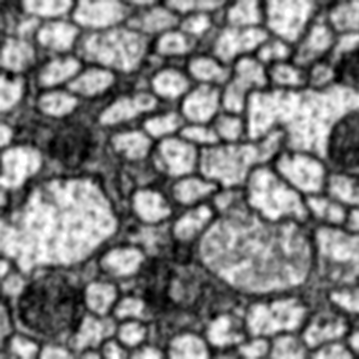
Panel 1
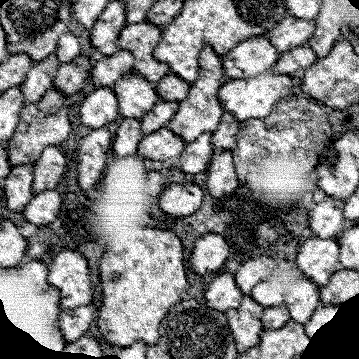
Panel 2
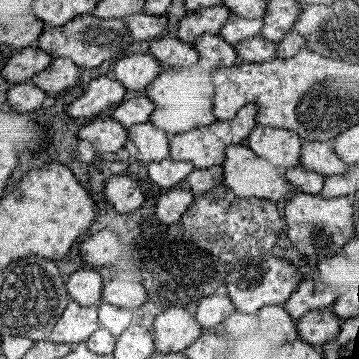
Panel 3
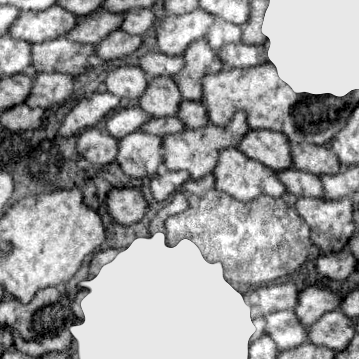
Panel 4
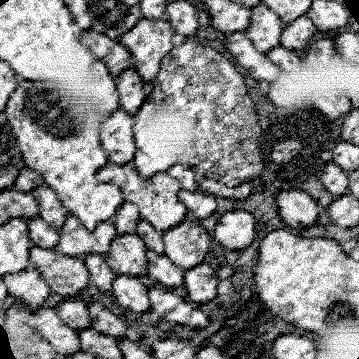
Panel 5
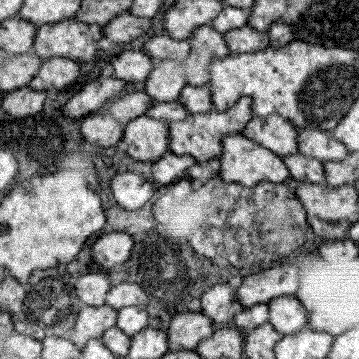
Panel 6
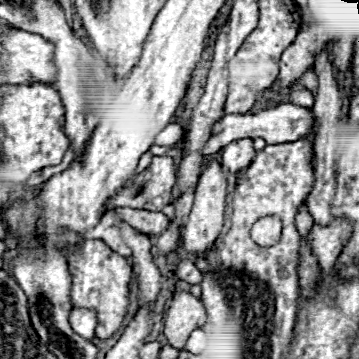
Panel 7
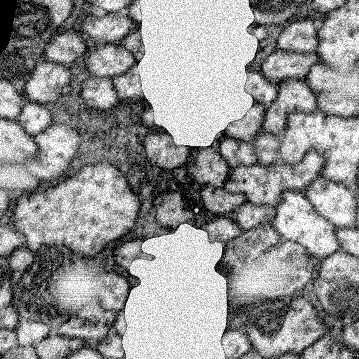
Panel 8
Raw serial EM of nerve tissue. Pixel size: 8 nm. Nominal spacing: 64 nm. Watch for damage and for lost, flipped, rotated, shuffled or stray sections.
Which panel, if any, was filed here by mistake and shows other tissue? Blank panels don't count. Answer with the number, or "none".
7

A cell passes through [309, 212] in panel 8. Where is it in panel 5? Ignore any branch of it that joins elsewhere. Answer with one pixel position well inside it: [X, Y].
[156, 151]

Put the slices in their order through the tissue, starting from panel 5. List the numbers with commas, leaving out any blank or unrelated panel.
5, 4, 6, 1, 2, 3, 8

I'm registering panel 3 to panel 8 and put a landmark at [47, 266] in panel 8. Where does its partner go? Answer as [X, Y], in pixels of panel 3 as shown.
[23, 279]

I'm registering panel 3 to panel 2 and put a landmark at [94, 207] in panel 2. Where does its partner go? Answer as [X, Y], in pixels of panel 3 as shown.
[53, 133]

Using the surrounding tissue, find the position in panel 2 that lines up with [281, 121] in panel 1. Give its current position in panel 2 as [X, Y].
[192, 48]

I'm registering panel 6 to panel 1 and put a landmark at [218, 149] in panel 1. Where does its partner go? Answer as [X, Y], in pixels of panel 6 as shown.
[196, 124]

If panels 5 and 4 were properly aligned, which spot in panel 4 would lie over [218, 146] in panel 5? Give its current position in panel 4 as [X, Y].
[201, 230]

